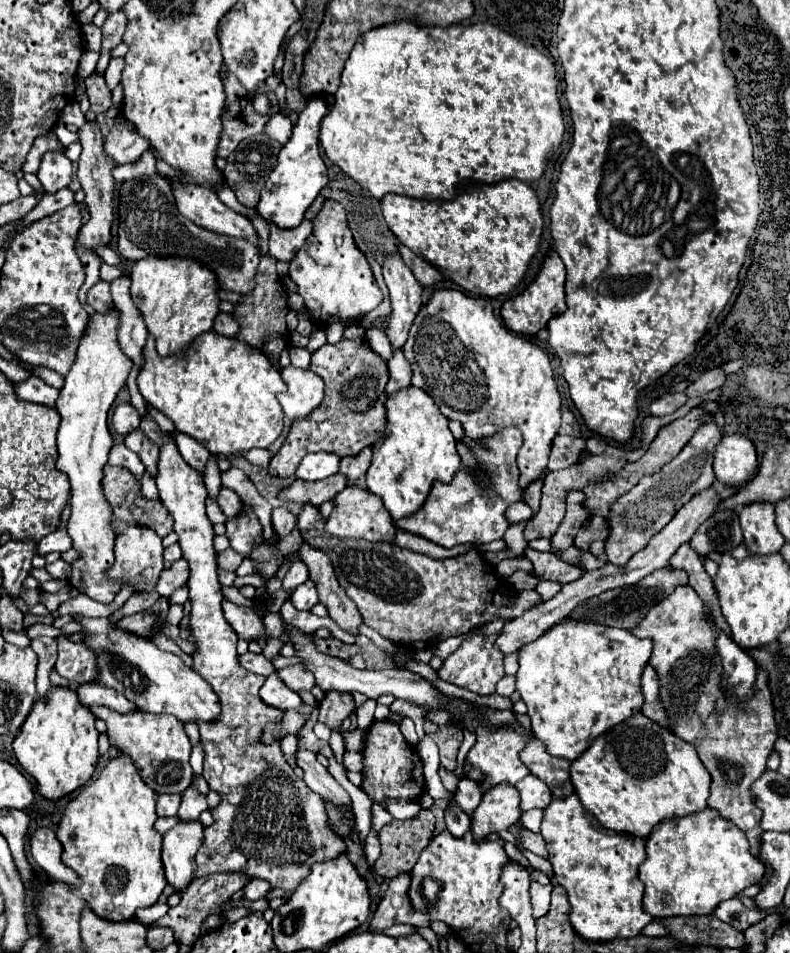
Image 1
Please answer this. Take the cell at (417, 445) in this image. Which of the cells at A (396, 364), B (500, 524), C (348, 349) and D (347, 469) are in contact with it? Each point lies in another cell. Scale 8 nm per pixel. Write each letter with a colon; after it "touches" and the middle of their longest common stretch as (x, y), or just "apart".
A: touches (399, 388)
B: touches (428, 495)
C: touches (386, 421)
D: touches (370, 461)

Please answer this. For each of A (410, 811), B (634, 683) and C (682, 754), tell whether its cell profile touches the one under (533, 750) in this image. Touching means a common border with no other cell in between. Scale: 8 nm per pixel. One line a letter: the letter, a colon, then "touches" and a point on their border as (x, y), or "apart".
A: apart
B: touches (548, 753)
C: touches (570, 778)

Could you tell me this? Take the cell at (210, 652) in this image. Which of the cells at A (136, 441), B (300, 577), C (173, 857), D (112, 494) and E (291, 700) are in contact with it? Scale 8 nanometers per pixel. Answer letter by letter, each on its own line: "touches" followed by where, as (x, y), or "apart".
A: touches (157, 460)
B: apart
C: touches (197, 850)
D: touches (168, 512)
E: touches (264, 702)

